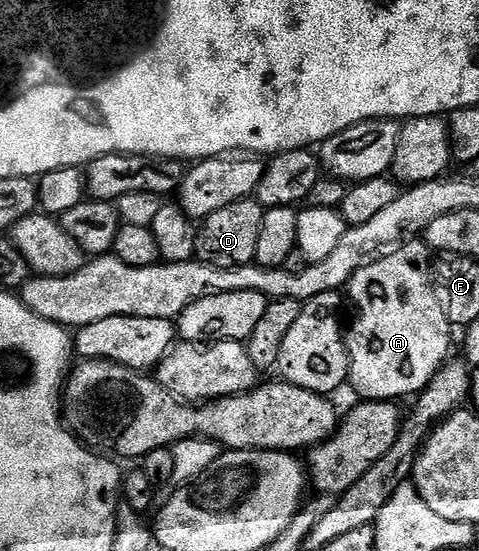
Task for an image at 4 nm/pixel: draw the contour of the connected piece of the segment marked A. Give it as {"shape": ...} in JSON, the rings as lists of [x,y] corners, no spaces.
{"shape":[[[412,238],[407,242],[395,248],[389,256],[382,256],[372,261],[371,264],[365,264],[363,268],[359,268],[355,274],[353,274],[351,280],[346,285],[346,296],[356,303],[356,308],[360,311],[360,317],[356,320],[356,325],[352,328],[352,336],[347,337],[346,343],[348,345],[348,380],[350,381],[350,388],[357,392],[357,397],[364,400],[387,400],[389,402],[399,401],[399,396],[409,396],[409,398],[415,397],[417,394],[424,391],[427,384],[434,378],[434,374],[440,367],[449,359],[450,353],[448,353],[448,347],[452,344],[452,332],[454,333],[453,325],[449,324],[446,314],[442,310],[442,306],[438,302],[436,297],[436,290],[434,287],[433,277],[430,275],[424,267],[428,264],[428,256],[430,257],[430,249],[423,239]]]}

